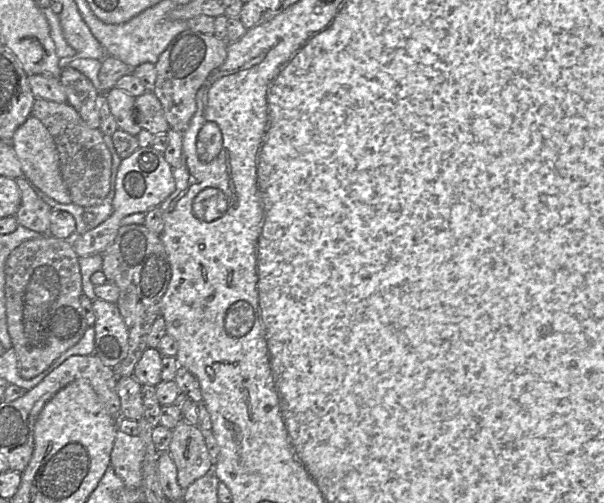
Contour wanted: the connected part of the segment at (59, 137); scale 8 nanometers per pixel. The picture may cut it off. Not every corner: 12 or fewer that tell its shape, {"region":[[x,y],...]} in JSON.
{"region":[[36,98],[72,202],[101,204],[112,156],[69,103]]}

